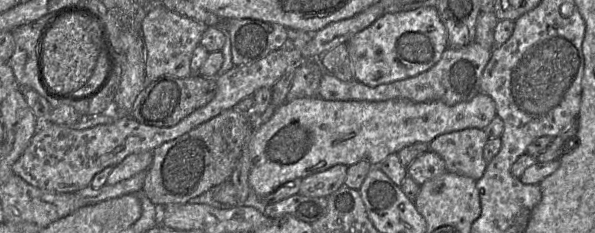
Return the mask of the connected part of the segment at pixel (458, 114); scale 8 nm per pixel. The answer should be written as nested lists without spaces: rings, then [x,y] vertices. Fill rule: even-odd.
[[[479,92],[473,99],[466,102],[460,102],[455,105],[449,106],[441,101],[430,101],[430,102],[413,102],[404,99],[390,99],[384,101],[364,101],[364,100],[327,100],[322,97],[306,97],[295,99],[290,102],[285,102],[283,105],[279,106],[272,117],[266,122],[261,124],[258,130],[255,132],[253,139],[250,144],[250,154],[252,166],[248,176],[249,186],[258,196],[266,196],[273,192],[279,186],[285,184],[288,181],[294,180],[296,178],[304,178],[311,174],[325,171],[337,164],[344,164],[346,166],[351,166],[356,164],[361,160],[367,160],[372,165],[381,163],[388,155],[392,153],[399,152],[402,148],[407,145],[416,142],[431,142],[435,137],[440,134],[449,133],[453,131],[458,131],[466,128],[480,128],[484,129],[497,114],[496,105],[494,100],[487,94]]]

